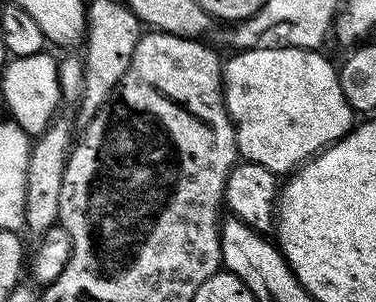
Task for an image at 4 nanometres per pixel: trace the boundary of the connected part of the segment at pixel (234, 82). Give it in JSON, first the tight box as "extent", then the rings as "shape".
{"extent":[223,49,355,175],"shape":[[[243,49],[232,54],[233,58],[230,61],[226,60],[223,65],[223,93],[225,89],[225,94],[223,94],[223,100],[225,102],[225,112],[229,114],[229,117],[233,121],[233,127],[237,130],[237,152],[240,154],[244,160],[254,161],[255,163],[259,163],[263,167],[267,167],[270,169],[272,173],[276,173],[278,175],[288,175],[293,172],[294,169],[305,164],[306,161],[309,160],[310,157],[316,155],[316,153],[321,152],[321,150],[326,149],[328,145],[333,144],[334,141],[339,140],[340,137],[345,137],[349,130],[353,128],[355,124],[355,111],[353,108],[349,106],[347,103],[347,97],[343,95],[343,89],[341,87],[341,78],[339,76],[339,69],[336,64],[332,65],[331,62],[328,61],[327,58],[324,57],[324,52],[315,50],[315,49]]]}

